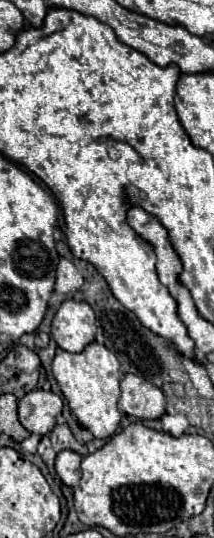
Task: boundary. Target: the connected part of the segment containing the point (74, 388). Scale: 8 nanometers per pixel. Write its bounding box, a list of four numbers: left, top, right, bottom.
[52,343,122,439]

